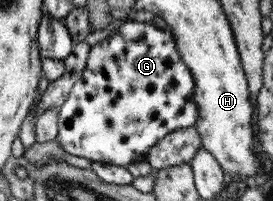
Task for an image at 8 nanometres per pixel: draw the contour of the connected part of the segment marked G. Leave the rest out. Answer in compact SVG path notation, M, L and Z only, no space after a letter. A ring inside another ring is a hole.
M130 17L110 35L90 47L81 77L74 82L58 108L55 141L65 153L72 156L126 167L143 160L150 148L170 131L195 126L197 108L192 100L194 85L190 71L181 61L170 30Z

